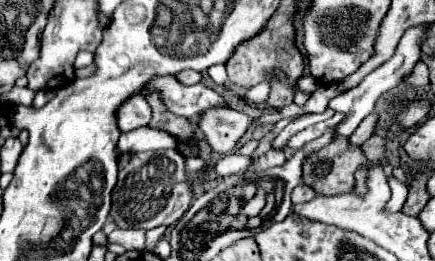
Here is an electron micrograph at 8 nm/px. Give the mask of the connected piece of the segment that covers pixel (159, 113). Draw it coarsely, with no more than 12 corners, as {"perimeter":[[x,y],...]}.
{"perimeter":[[146,93],[150,127],[188,141],[198,127],[166,111],[158,93]]}

